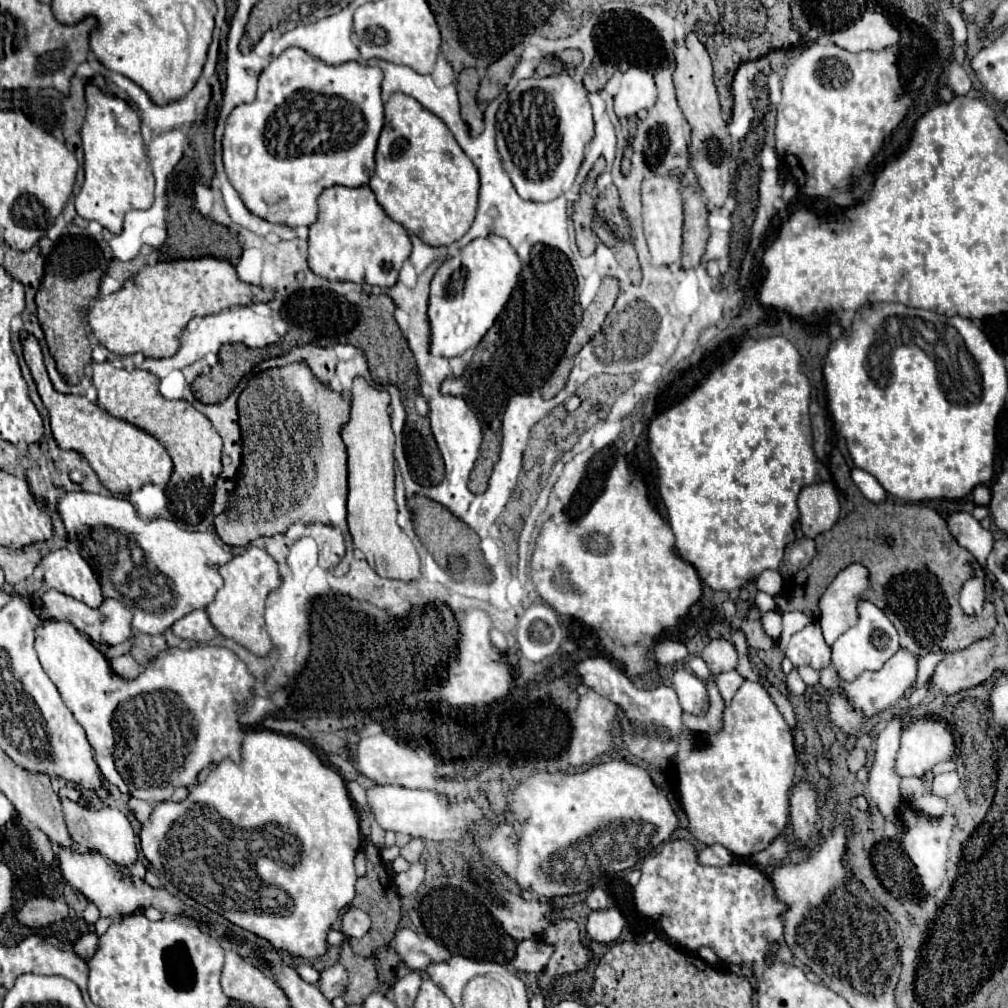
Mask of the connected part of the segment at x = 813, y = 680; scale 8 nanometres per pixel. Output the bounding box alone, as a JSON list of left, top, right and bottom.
[795,666,819,686]

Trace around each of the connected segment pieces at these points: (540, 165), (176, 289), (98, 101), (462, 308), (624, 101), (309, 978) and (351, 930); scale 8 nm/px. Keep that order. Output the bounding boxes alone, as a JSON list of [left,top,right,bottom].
[[497,72,593,202],[89,260,259,358],[75,84,155,234],[427,234,521,358],[615,66,657,116],[297,964,319,984],[343,910,371,938]]

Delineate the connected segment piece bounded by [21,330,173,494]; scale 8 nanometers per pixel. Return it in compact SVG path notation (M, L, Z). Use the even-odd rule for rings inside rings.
M23 330L21 344L23 344L25 362L35 378L39 396L41 396L45 408L49 410L53 438L59 444L59 448L75 450L75 452L83 454L87 458L87 462L91 464L91 468L95 470L95 474L99 476L101 484L115 494L129 494L147 482L153 482L157 486L165 486L169 482L169 476L173 472L173 462L171 462L167 450L151 434L147 434L145 430L141 430L125 420L113 418L107 410L99 408L85 396L57 392L53 388L47 368L43 364L43 352L41 352L39 340L33 334Z

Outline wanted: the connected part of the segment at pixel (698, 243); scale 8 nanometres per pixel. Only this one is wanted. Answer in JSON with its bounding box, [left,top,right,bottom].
[683,186,709,268]

